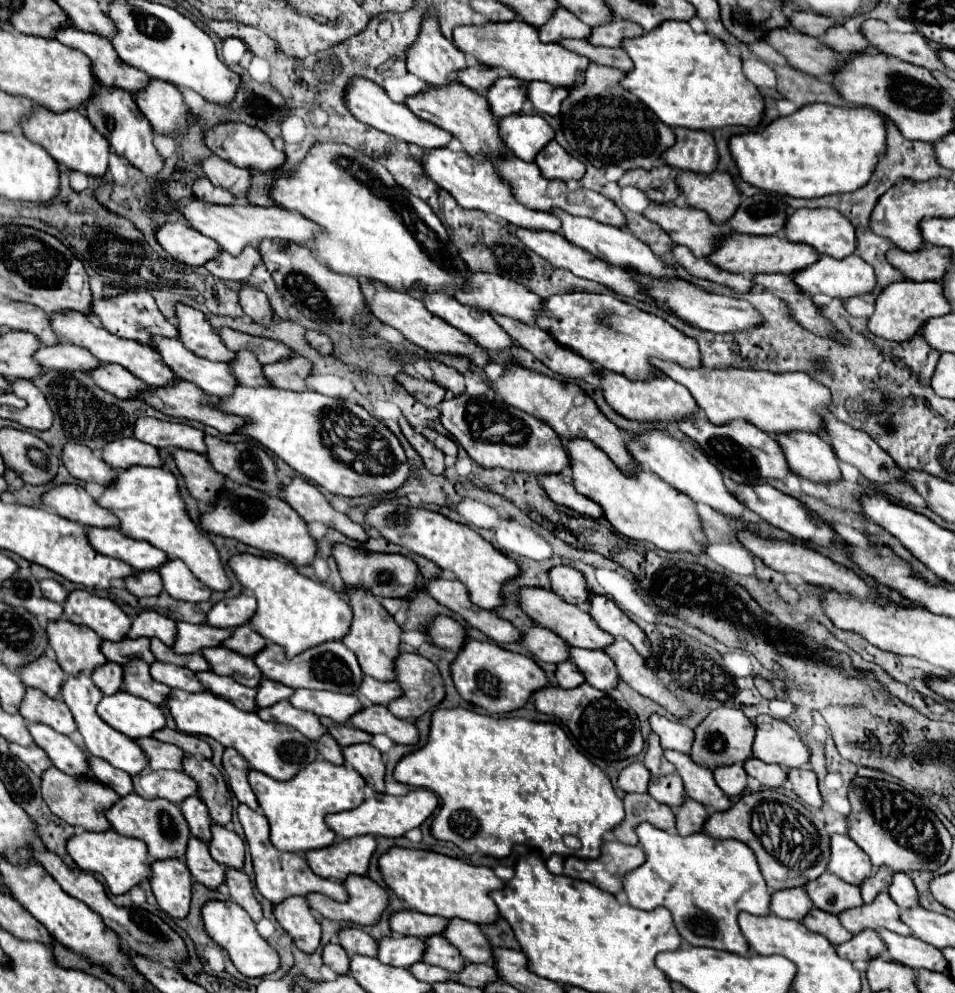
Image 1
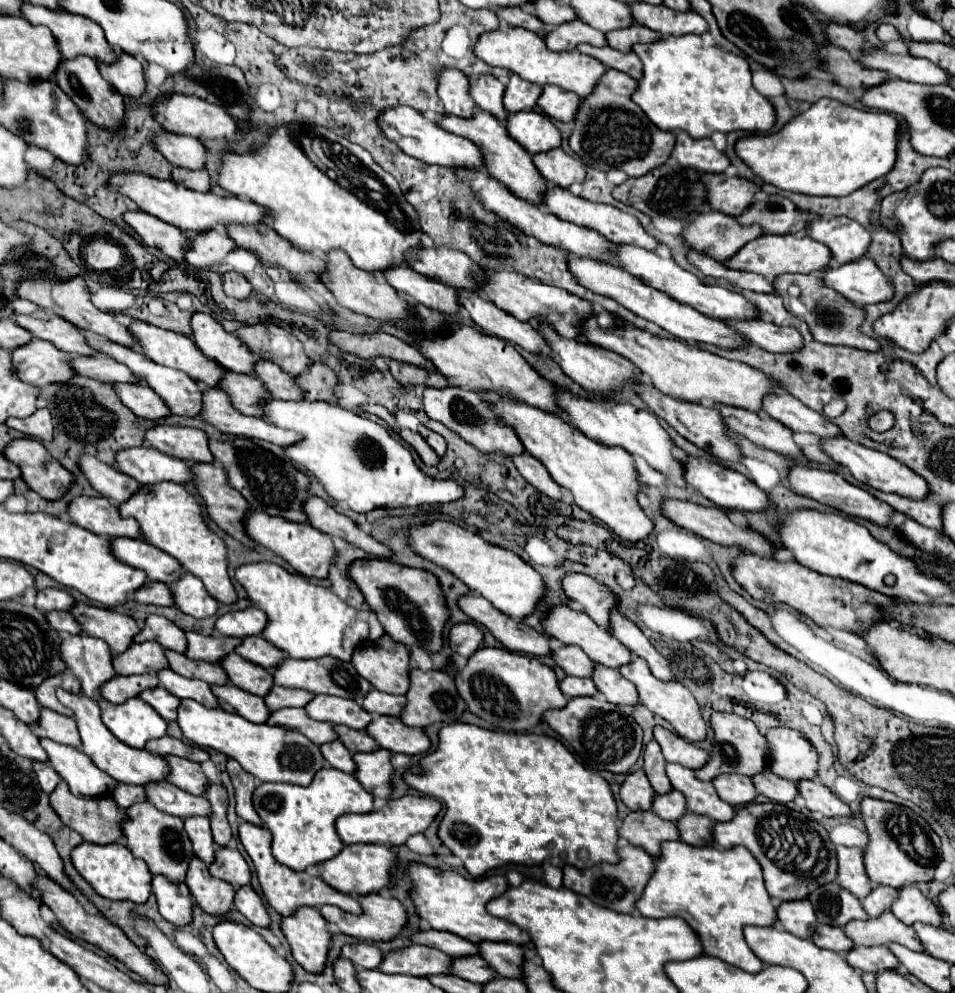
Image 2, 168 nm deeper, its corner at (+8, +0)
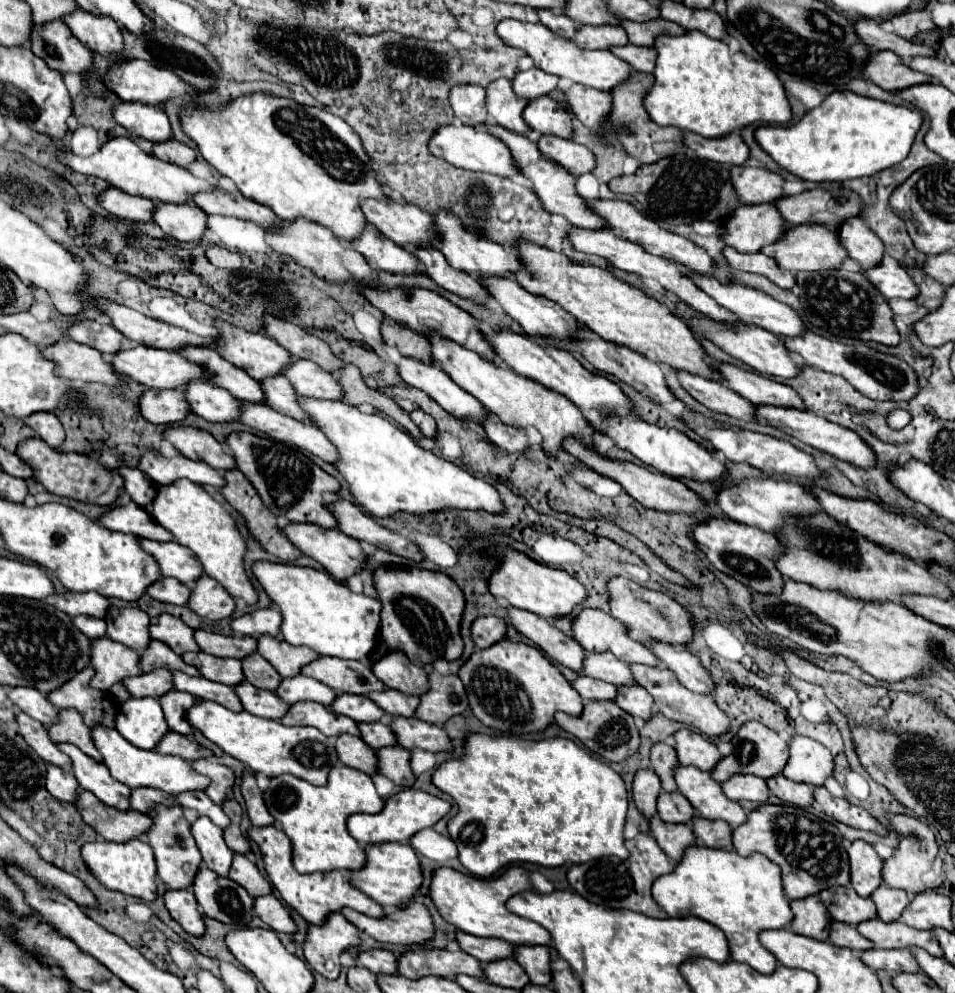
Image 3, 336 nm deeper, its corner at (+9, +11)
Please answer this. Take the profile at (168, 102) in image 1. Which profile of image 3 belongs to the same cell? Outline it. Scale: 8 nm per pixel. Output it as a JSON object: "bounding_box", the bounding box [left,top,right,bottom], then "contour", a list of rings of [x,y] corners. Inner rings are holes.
{"bounding_box":[63,8,121,54],"contour":[[[79,8],[79,12],[71,12],[63,22],[83,44],[87,44],[87,48],[99,54],[121,54],[121,30],[109,16],[91,16]]]}

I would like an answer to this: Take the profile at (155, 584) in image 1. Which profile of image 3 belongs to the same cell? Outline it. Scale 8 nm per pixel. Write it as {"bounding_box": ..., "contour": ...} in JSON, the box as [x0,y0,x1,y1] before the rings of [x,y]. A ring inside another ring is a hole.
{"bounding_box":[147,578,191,606],"contour":[[[161,578],[159,582],[151,584],[151,588],[147,588],[147,592],[159,602],[167,602],[167,604],[175,604],[175,606],[185,606],[191,596],[191,588],[173,578]]]}

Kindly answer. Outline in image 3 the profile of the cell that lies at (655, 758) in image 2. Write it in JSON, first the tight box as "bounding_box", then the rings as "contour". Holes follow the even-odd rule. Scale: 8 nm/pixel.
{"bounding_box":[651,742,679,792],"contour":[[[659,742],[659,746],[655,744],[651,748],[651,768],[661,778],[661,784],[663,784],[665,792],[677,790],[677,784],[675,784],[675,778],[673,778],[673,770],[677,768],[677,764],[679,762],[677,762],[673,746],[669,746],[665,742]]]}

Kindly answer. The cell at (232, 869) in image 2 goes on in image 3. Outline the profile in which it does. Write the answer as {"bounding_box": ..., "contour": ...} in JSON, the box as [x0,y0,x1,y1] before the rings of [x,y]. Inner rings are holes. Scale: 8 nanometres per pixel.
{"bounding_box":[229,854,271,898],"contour":[[[235,854],[233,858],[233,866],[229,870],[229,878],[235,880],[237,884],[241,884],[253,898],[271,894],[271,884],[261,876],[261,872],[257,870],[255,864],[251,864],[245,856]]]}

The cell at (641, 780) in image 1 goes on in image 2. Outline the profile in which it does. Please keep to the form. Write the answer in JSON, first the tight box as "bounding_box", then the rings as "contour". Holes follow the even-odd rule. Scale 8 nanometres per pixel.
{"bounding_box":[620,769,654,811],"contour":[[[642,769],[628,773],[626,781],[620,785],[620,799],[628,805],[630,811],[650,809],[652,797],[654,797],[654,789]]]}

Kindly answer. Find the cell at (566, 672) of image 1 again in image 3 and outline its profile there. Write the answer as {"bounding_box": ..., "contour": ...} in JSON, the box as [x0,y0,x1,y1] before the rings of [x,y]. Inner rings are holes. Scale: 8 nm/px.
{"bounding_box":[573,676,617,702],"contour":[[[577,676],[577,680],[573,682],[573,688],[581,694],[581,698],[585,702],[615,700],[615,696],[617,696],[617,688],[613,684],[607,684],[603,680],[595,680],[589,676]]]}

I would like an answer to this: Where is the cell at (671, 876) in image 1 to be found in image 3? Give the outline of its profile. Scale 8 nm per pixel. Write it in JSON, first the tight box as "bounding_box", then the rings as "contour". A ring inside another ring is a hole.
{"bounding_box":[653,846,793,974],"contour":[[[705,846],[687,848],[675,872],[655,880],[653,898],[671,918],[695,916],[723,930],[735,962],[747,964],[759,974],[775,972],[777,958],[763,948],[759,932],[789,926],[793,912],[789,908],[789,898],[783,892],[781,868],[763,854],[743,858],[737,852],[713,850]]]}

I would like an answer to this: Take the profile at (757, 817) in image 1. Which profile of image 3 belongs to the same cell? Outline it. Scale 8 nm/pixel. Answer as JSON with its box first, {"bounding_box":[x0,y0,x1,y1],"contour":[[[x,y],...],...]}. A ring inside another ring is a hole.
{"bounding_box":[733,806,849,900],"contour":[[[759,806],[749,814],[749,820],[733,830],[737,854],[751,856],[755,852],[767,856],[783,870],[783,890],[789,900],[819,894],[823,888],[849,884],[849,856],[843,848],[843,836],[835,824],[791,806]]]}

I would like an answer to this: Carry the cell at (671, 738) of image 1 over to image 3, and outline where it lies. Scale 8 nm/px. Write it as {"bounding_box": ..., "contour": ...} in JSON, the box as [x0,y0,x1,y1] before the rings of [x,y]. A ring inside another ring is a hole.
{"bounding_box":[675,730,723,772],"contour":[[[679,730],[675,734],[675,750],[683,766],[695,766],[703,772],[711,772],[723,758],[711,740],[693,730]]]}

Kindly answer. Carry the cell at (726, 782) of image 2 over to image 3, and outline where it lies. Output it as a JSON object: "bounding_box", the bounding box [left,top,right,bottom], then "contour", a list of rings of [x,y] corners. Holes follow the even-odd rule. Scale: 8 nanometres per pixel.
{"bounding_box":[723,776,769,804],"contour":[[[733,776],[731,780],[727,780],[723,786],[723,794],[733,800],[733,802],[739,802],[739,800],[749,800],[749,802],[757,802],[757,804],[767,804],[769,800],[769,788],[767,788],[767,782],[759,776]]]}

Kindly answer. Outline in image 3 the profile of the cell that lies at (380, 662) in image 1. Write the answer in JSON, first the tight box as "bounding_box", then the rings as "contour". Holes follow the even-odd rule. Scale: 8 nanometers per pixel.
{"bounding_box":[371,652,427,696],"contour":[[[387,652],[371,670],[387,688],[417,696],[427,692],[427,672],[417,668],[403,652]]]}

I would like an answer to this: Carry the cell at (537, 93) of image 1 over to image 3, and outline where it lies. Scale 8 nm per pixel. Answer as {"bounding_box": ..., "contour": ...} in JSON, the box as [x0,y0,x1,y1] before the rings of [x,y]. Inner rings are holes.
{"bounding_box":[565,84,611,130],"contour":[[[573,84],[565,90],[565,100],[569,110],[591,130],[597,130],[599,124],[607,118],[607,112],[611,112],[611,94],[585,88],[581,84]]]}

